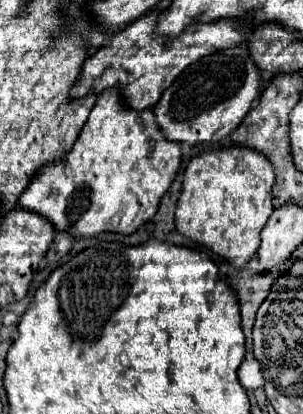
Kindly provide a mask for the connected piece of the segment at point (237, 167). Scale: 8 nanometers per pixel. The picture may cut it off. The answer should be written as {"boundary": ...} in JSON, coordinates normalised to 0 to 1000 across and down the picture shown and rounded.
{"boundary":[[[733,353],[627,382],[607,411],[601,469],[581,502],[581,551],[627,580],[686,594],[772,643],[812,638],[858,594],[858,560],[884,536],[898,498],[904,406],[851,362],[818,353]]]}

